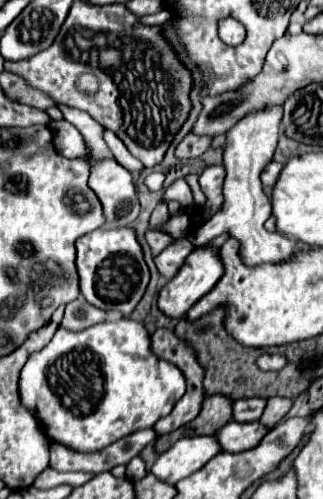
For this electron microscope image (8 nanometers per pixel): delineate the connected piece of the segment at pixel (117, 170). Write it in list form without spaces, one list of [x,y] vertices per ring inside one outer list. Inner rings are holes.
[[[101,161],[91,169],[88,185],[103,205],[103,227],[127,227],[139,215],[139,199],[131,173],[117,161]]]

